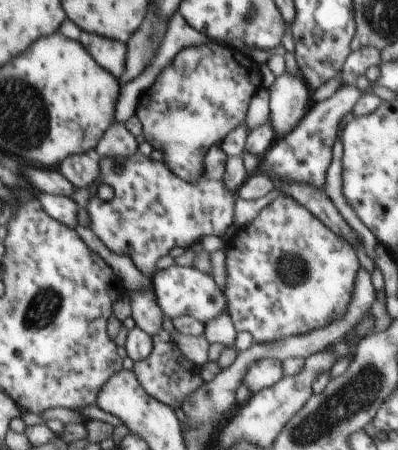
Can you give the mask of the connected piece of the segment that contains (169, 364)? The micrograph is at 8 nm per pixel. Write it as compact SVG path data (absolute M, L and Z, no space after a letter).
M161 330L158 335L154 335L153 349L149 357L138 362L134 362L133 373L134 377L138 379L138 383L142 385L142 388L148 395L158 399L160 403L172 407L175 411L180 408L180 403L190 395L194 393L194 389L198 389L203 383L202 377L200 377L200 367L194 363L190 363L180 353L180 349L176 347L176 343L172 341L172 335L168 331Z

